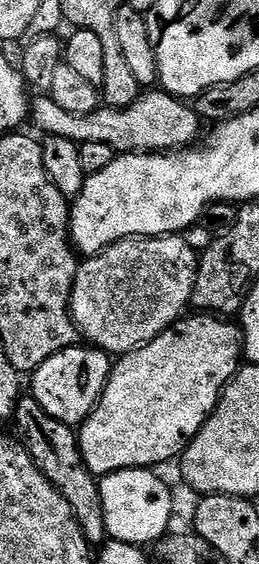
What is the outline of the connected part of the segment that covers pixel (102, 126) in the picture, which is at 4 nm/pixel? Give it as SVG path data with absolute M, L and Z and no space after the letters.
M163 90L147 91L127 108L102 106L88 115L70 114L44 94L31 101L29 119L41 135L67 138L79 145L86 142L105 143L118 154L174 152L195 145L202 136L202 121L195 107Z

